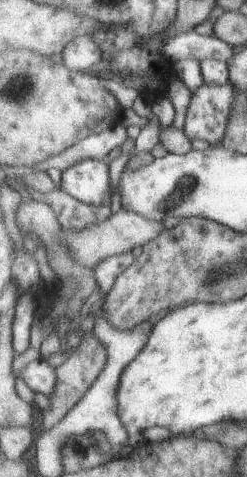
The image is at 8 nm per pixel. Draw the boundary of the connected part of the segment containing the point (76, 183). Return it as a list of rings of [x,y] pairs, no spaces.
[[[96,158],[86,159],[61,173],[61,189],[72,198],[97,207],[111,206],[116,170],[108,163]]]

